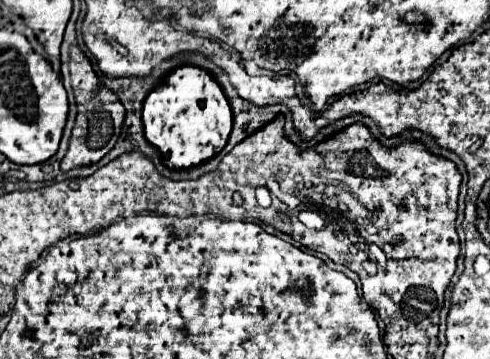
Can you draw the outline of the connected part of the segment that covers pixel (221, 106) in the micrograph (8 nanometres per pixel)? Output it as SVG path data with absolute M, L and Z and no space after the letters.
M183 65L165 77L165 83L151 91L143 105L145 139L159 149L169 169L191 169L215 157L229 139L233 113L223 89L203 69Z

